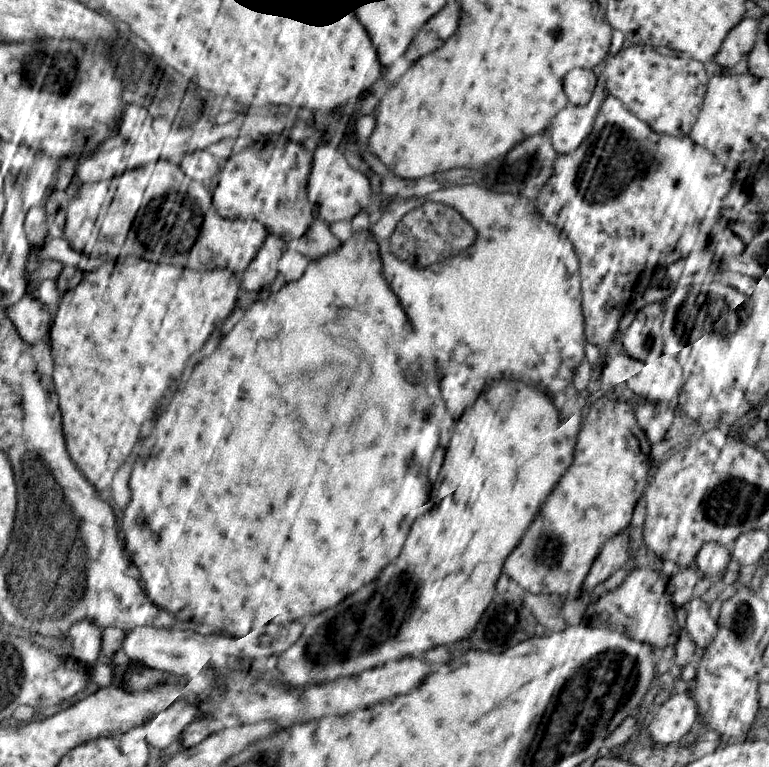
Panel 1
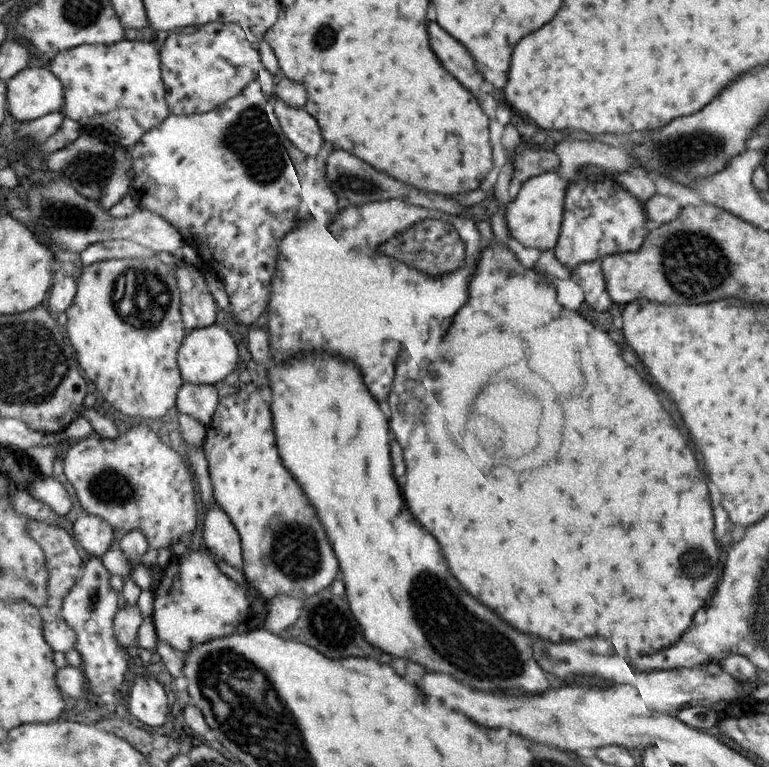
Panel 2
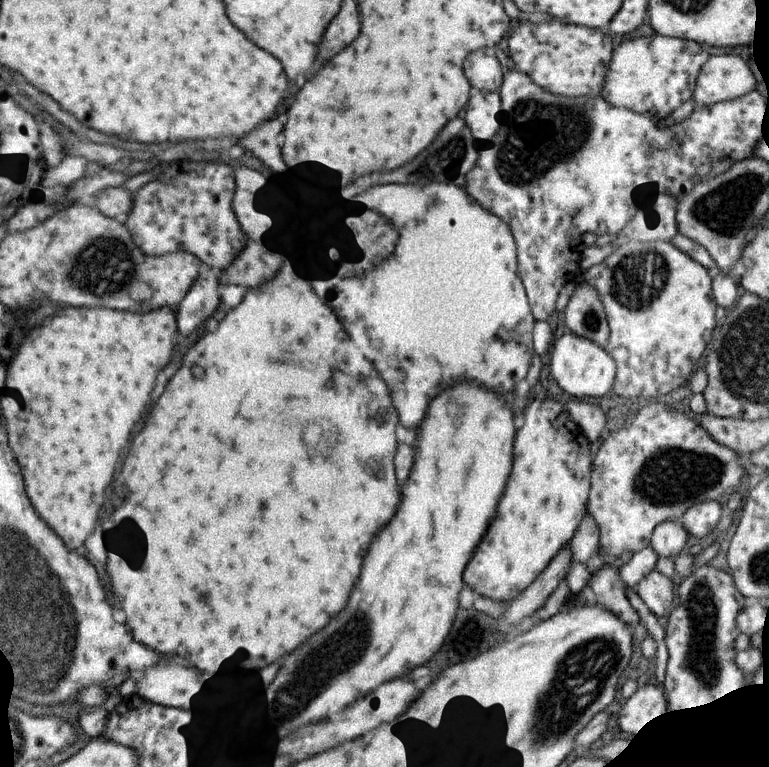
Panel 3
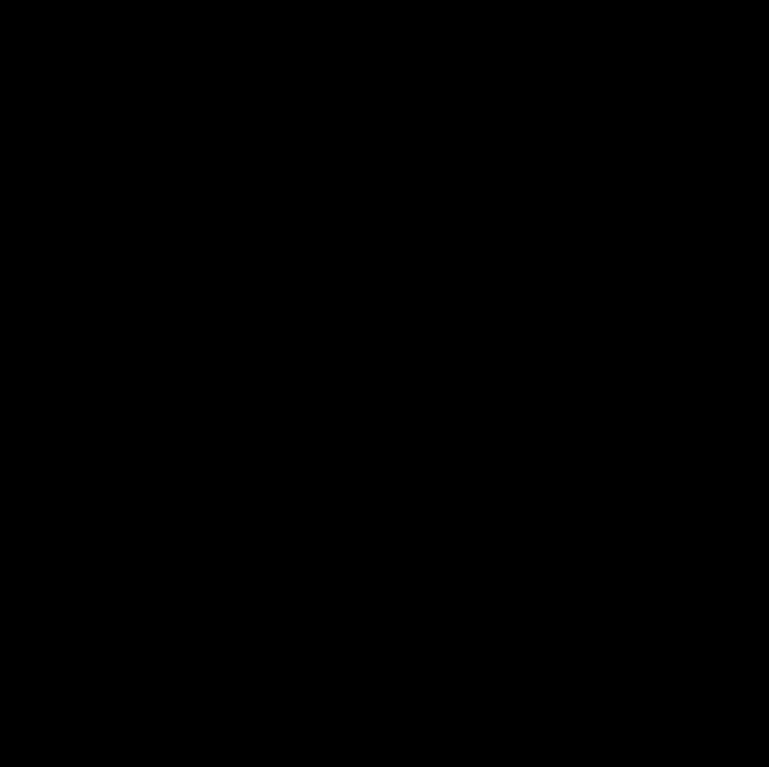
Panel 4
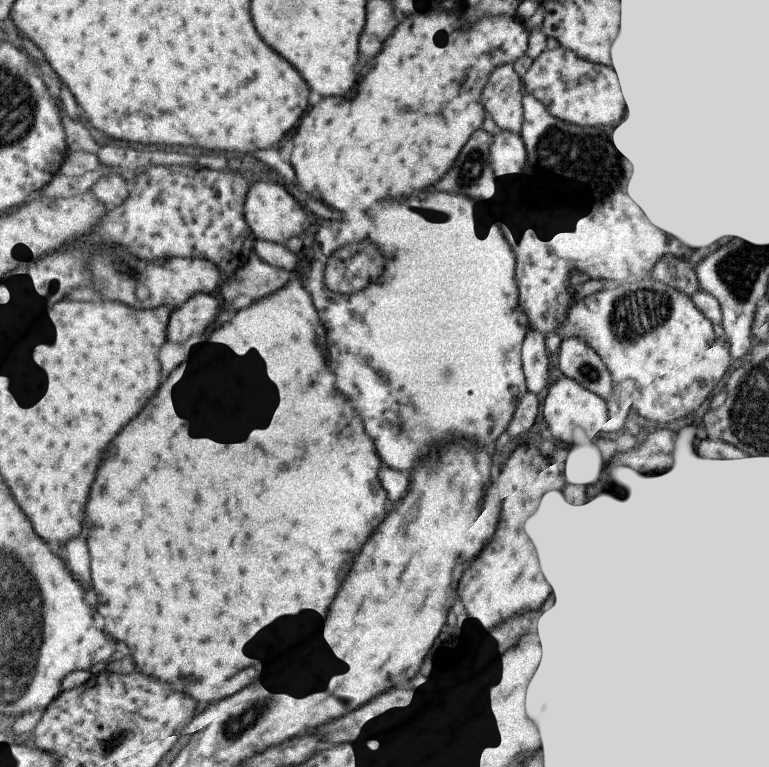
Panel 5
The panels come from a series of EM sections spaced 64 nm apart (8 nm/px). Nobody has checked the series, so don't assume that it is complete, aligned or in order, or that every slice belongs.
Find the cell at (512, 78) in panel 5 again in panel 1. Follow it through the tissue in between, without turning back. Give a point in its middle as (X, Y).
(580, 86)

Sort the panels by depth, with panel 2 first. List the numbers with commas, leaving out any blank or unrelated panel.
2, 1, 3, 5

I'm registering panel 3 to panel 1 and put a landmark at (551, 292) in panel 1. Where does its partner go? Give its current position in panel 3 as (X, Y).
(486, 278)

